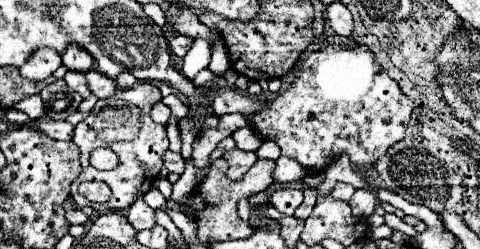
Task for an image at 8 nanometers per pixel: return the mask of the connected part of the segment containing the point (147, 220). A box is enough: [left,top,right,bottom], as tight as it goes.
[128,198,156,230]

